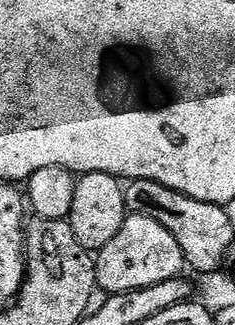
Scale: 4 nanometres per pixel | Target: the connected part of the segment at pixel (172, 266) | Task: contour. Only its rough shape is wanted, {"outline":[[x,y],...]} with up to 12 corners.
{"outline":[[131,214],[97,254],[107,294],[180,279],[177,238]]}

